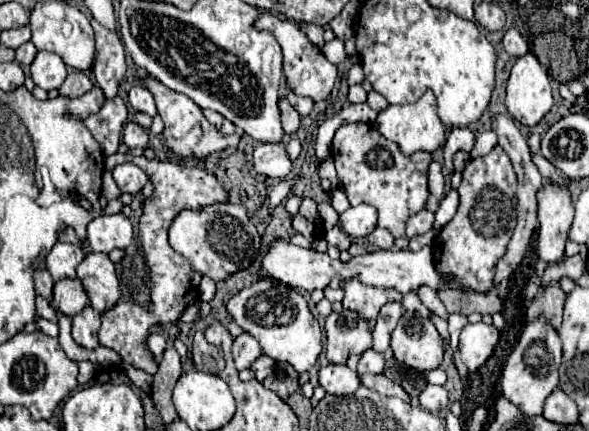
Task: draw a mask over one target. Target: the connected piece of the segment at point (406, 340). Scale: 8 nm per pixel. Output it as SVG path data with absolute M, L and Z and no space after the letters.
M402 315L392 331L392 351L400 363L418 371L430 371L442 363L444 345L430 319Z

